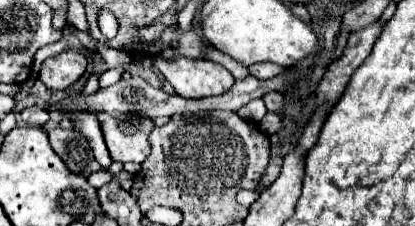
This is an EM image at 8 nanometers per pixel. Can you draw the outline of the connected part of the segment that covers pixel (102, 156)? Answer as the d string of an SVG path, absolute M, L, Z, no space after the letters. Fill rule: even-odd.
M81 112L81 114L73 120L73 130L81 132L81 134L87 138L87 142L89 142L93 154L95 154L95 160L97 160L103 168L109 168L113 160L111 160L111 156L109 156L109 152L107 152L107 146L105 146L105 142L103 142L103 134L101 134L101 128L99 128L97 116L95 116L95 114L89 114L89 112Z

